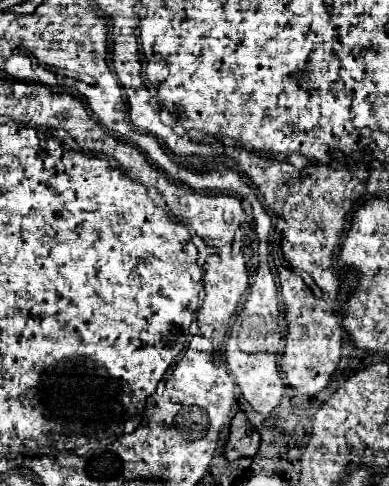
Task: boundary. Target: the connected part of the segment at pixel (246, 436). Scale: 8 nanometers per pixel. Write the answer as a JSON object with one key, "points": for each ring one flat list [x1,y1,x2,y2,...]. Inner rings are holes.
{"points":[[236,412,230,424,230,438,224,454,228,460,238,460,242,456,254,456,260,448,260,434,248,422,246,412]]}

